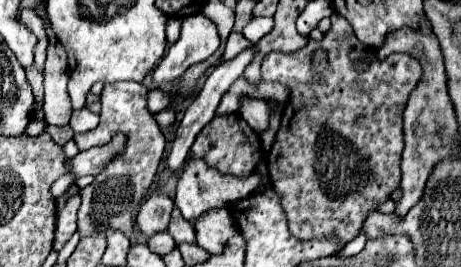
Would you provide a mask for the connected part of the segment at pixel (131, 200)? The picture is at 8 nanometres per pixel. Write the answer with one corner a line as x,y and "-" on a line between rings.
117,82
117,84
105,84
101,92
101,122
95,130
89,130
85,134
75,134
73,140
77,140
79,150
89,150
93,146
105,146
111,142
111,138
117,132
125,134
125,150
123,154
115,156
105,170
95,176
95,182
91,186
83,188
83,202
79,208
79,236
87,238
91,234
107,234
107,222
109,228
123,232
127,238
133,234
133,212
137,206
145,200
149,186
153,182
153,176
157,172
157,166
163,158
165,140
163,134
153,120
153,116
147,110
147,86
139,82

